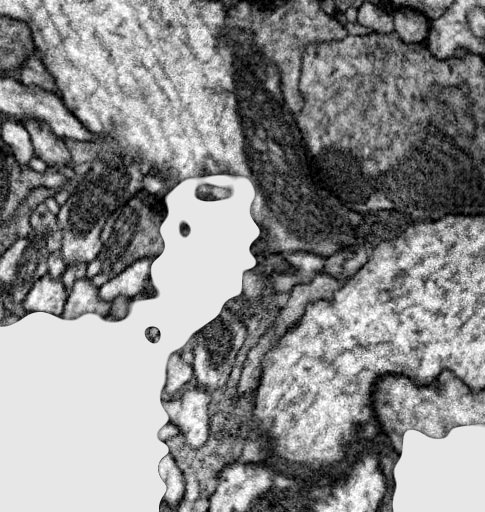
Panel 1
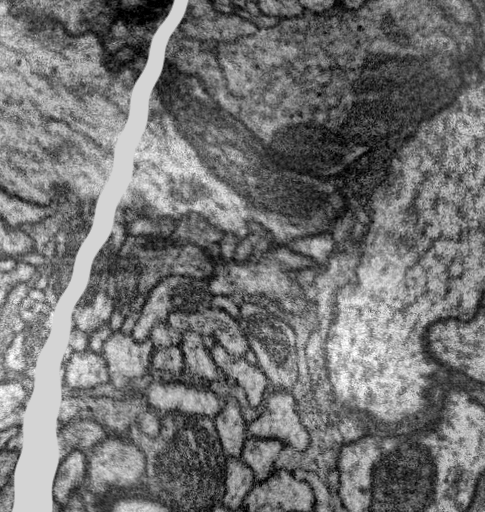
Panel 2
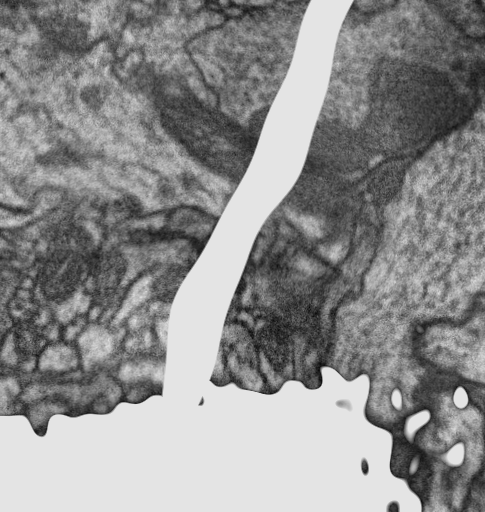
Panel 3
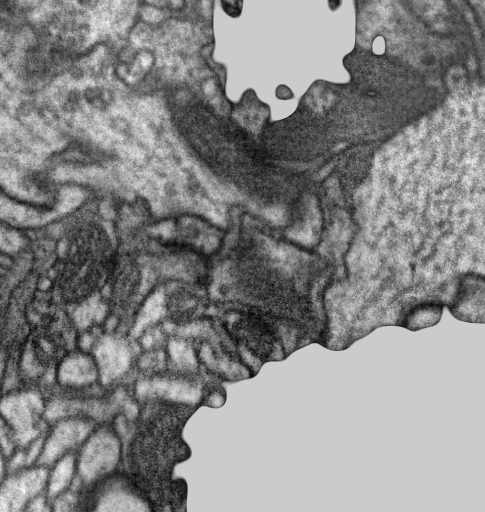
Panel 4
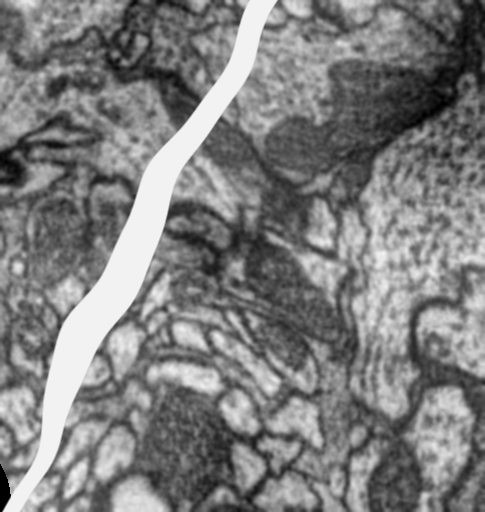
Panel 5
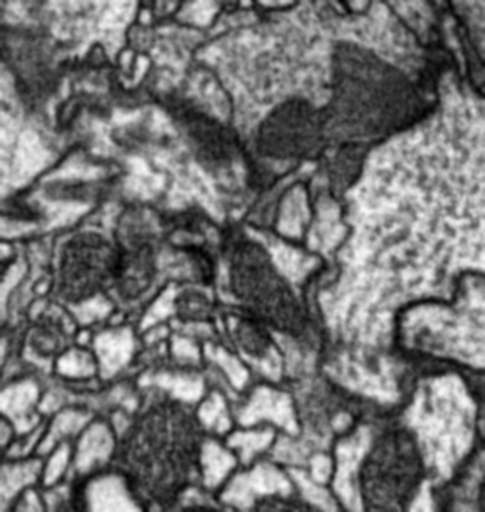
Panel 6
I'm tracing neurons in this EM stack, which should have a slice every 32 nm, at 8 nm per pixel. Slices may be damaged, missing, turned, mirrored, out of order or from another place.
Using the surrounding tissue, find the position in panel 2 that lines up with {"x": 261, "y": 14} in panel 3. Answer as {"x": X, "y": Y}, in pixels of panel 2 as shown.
{"x": 292, "y": 26}

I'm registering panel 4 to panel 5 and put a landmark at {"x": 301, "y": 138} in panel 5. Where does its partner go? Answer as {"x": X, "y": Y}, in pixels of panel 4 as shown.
{"x": 299, "y": 127}

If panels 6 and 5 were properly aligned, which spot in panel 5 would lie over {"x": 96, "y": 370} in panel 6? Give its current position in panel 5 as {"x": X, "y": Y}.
{"x": 111, "y": 371}

